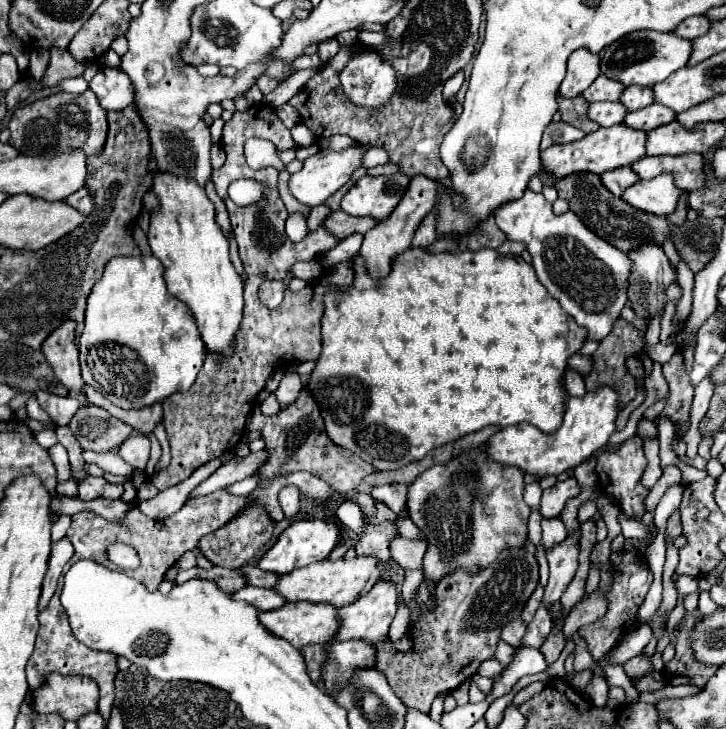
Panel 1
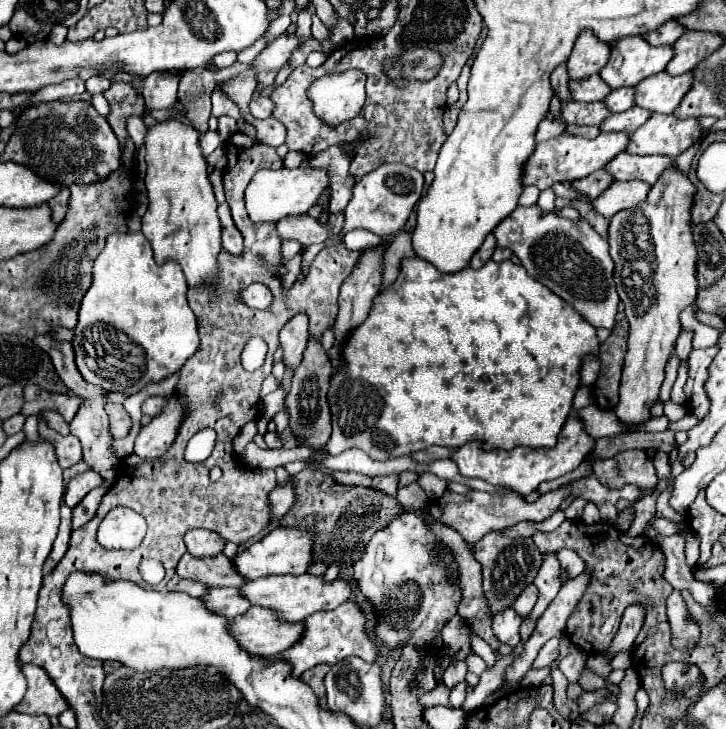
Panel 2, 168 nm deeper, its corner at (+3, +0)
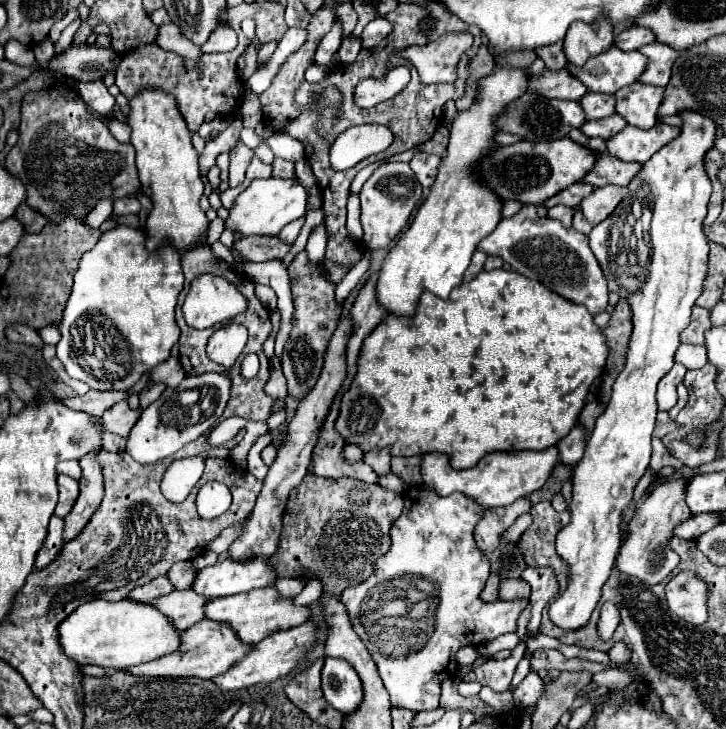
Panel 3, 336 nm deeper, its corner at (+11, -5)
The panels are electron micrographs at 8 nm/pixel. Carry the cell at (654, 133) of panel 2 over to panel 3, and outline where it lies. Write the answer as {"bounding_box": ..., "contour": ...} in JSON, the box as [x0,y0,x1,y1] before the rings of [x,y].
{"bounding_box":[606,122,680,164],"contour":[[[660,122],[650,130],[626,126],[620,134],[606,140],[606,148],[618,160],[644,164],[654,152],[658,152],[672,138],[676,138],[676,134],[680,134],[676,126],[668,126]]]}

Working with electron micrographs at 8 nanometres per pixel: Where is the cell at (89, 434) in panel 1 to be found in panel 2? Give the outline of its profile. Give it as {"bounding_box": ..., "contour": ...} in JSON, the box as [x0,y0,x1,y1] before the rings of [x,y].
{"bounding_box":[110,411,130,439],"contour":[[[112,411],[110,413],[110,433],[114,439],[126,437],[130,431],[130,417],[126,411]]]}

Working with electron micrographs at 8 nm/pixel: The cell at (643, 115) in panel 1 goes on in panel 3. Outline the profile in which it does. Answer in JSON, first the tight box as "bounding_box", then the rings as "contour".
{"bounding_box":[580,114,626,140],"contour":[[[612,114],[608,118],[602,118],[602,120],[588,120],[580,126],[580,132],[588,138],[592,136],[600,136],[604,140],[612,138],[612,134],[618,134],[622,128],[626,126],[624,118],[620,118],[618,114]]]}

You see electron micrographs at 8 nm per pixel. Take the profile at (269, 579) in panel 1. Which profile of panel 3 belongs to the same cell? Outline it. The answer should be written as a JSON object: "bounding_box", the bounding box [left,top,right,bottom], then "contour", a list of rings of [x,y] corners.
{"bounding_box":[166,562,196,590],"contour":[[[176,562],[168,572],[166,572],[168,580],[172,582],[172,586],[176,590],[186,590],[192,586],[194,578],[196,578],[196,570],[192,566],[192,562]]]}

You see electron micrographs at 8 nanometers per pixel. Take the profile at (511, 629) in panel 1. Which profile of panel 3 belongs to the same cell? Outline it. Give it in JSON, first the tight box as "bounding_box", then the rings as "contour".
{"bounding_box":[340,486,528,712],"contour":[[[418,486],[406,490],[403,500],[402,516],[392,526],[392,546],[388,554],[376,562],[376,574],[360,586],[344,590],[340,598],[348,610],[354,632],[366,644],[378,666],[392,706],[422,712],[436,710],[440,702],[440,684],[452,676],[452,668],[456,668],[456,652],[464,646],[486,644],[506,632],[516,632],[518,616],[528,606],[528,600],[484,602],[480,598],[490,576],[490,562],[478,550],[472,530],[480,514],[484,514],[484,506],[468,502],[464,494],[440,498]]]}

